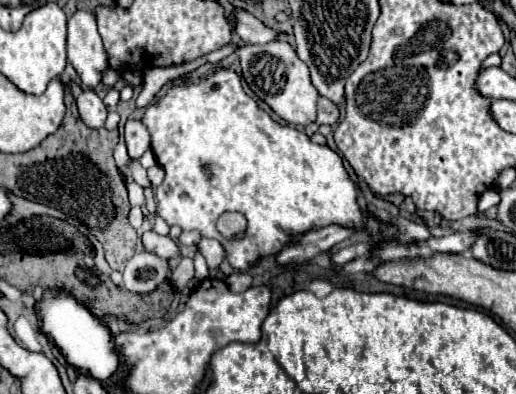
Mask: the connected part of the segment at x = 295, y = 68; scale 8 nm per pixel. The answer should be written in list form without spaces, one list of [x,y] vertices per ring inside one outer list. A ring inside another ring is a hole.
[[[272,41],[266,45],[242,45],[238,49],[242,77],[248,87],[262,99],[266,105],[284,121],[292,125],[308,125],[316,121],[316,101],[318,91],[310,83],[310,71],[304,61],[296,55],[296,51],[286,41]]]

